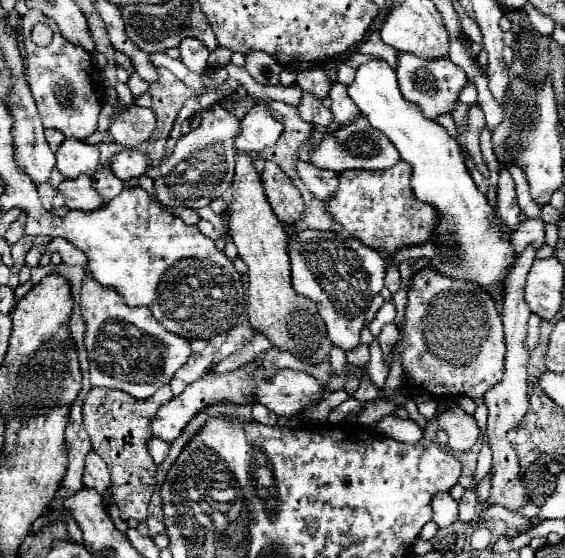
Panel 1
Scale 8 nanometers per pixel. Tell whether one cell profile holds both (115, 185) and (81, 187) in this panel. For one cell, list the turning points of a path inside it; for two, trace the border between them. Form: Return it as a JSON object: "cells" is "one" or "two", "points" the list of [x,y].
{"cells":"two","points":[[92,177],[95,189],[109,201]]}

